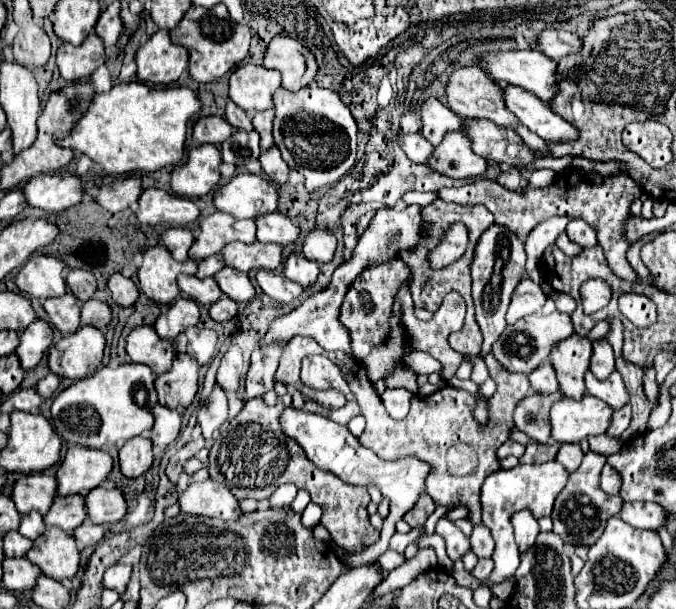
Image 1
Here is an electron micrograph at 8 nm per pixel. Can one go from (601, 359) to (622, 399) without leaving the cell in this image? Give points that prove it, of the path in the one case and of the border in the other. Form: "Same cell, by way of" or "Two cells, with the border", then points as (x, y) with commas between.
Two cells, with the border (589, 371), (592, 372), (592, 374), (598, 380), (606, 380), (606, 378), (608, 378), (608, 376), (610, 376), (612, 372), (617, 371)

